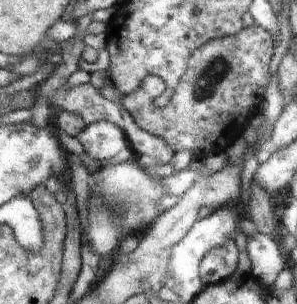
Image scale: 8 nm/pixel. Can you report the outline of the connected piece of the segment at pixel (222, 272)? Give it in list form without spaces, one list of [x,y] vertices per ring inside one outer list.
[[[229,239],[227,245],[211,249],[199,264],[199,277],[202,286],[217,285],[227,281],[239,263],[239,251],[235,243]]]

